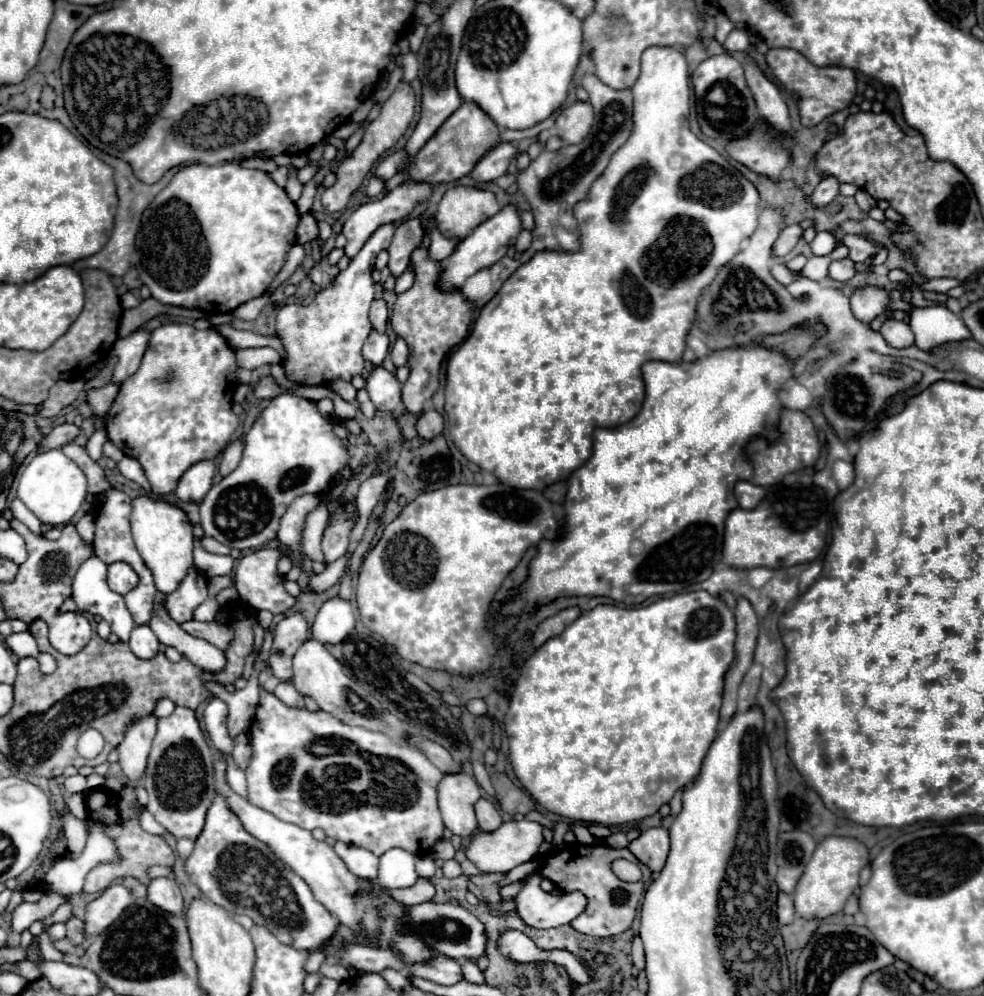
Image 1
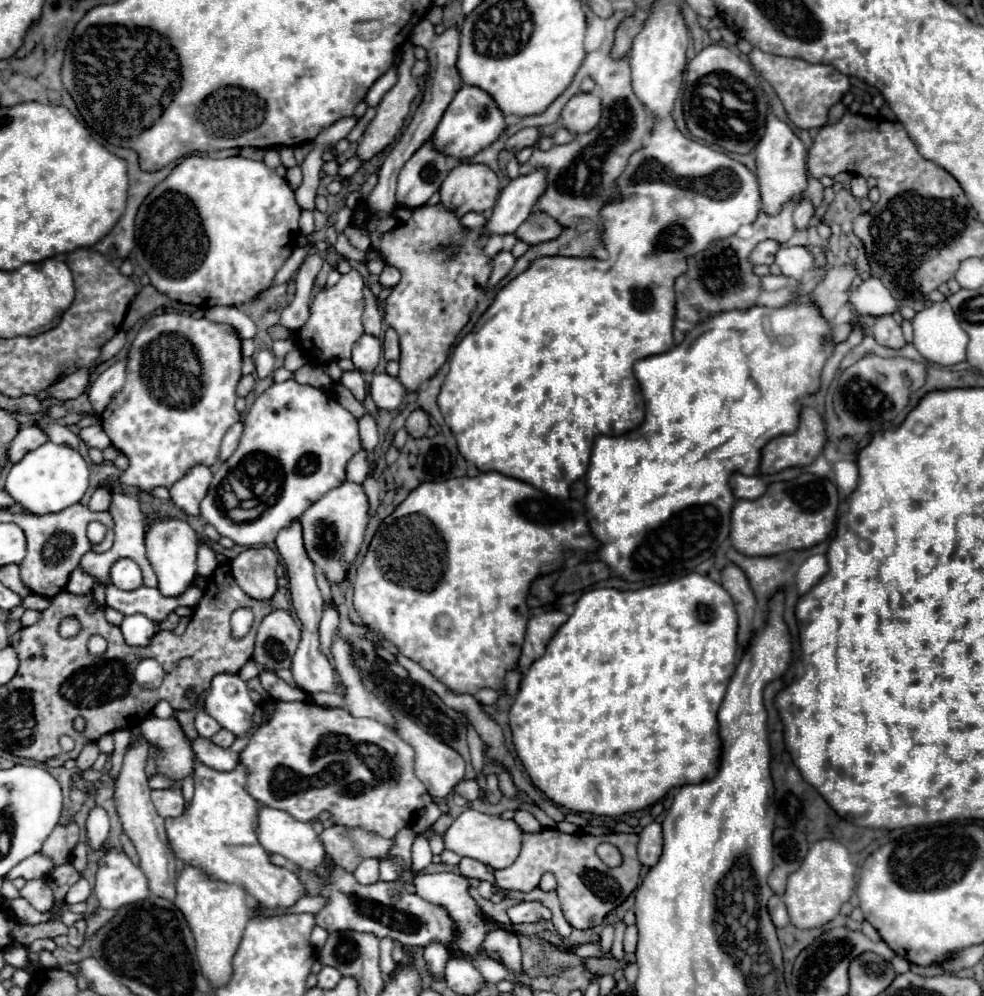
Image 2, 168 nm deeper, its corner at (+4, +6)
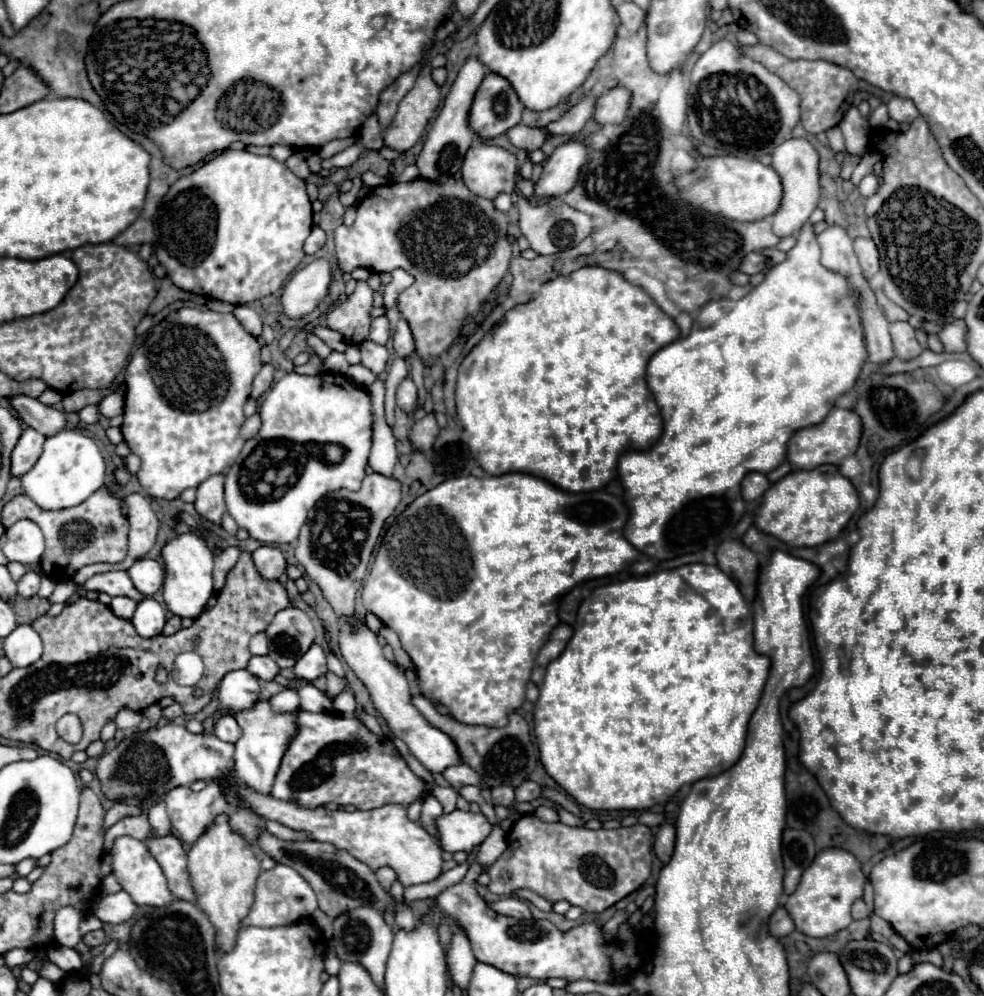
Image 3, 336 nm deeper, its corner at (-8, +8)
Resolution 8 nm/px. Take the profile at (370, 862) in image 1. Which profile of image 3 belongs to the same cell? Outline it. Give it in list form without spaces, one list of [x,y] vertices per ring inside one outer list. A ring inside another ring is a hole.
[[[382,866],[382,868],[376,870],[376,878],[378,878],[378,882],[380,882],[386,890],[390,890],[392,882],[396,880],[396,872],[394,872],[390,866]]]

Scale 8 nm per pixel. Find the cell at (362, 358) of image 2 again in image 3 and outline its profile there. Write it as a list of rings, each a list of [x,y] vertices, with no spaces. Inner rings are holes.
[[[366,340],[364,344],[360,344],[360,352],[362,352],[362,364],[368,370],[372,370],[376,376],[386,370],[386,362],[388,362],[386,346],[376,344],[372,340]]]

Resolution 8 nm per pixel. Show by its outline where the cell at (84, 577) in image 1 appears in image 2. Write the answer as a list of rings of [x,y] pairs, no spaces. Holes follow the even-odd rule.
[[[76,568],[68,580],[68,586],[66,590],[72,592],[72,594],[92,594],[92,588],[100,584],[96,578],[92,578],[90,574],[86,574],[84,570]]]

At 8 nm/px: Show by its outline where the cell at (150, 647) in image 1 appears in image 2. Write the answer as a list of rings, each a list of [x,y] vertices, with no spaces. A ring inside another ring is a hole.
[[[132,614],[132,616],[124,616],[120,630],[130,646],[148,646],[152,636],[156,634],[156,624],[146,616]]]

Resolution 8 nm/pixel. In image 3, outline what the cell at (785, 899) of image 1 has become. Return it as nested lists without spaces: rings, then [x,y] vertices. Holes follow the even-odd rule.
[[[778,906],[770,918],[770,934],[776,938],[782,938],[794,930],[794,920],[790,918],[788,910],[784,906]]]

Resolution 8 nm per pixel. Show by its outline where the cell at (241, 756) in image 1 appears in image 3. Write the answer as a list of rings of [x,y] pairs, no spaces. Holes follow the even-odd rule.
[[[232,670],[218,686],[218,710],[214,720],[250,710],[256,706],[256,702],[260,702],[258,678],[248,674],[248,670]]]

